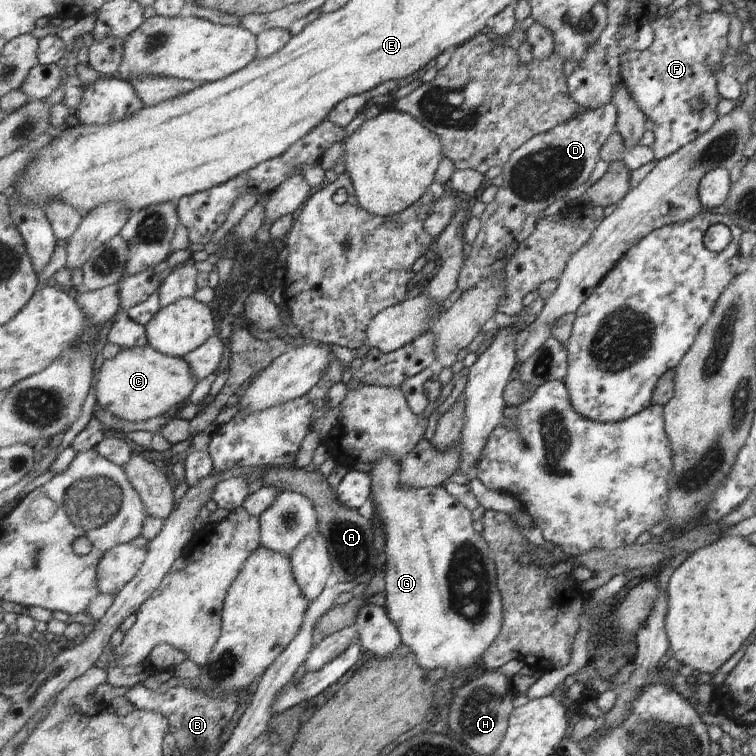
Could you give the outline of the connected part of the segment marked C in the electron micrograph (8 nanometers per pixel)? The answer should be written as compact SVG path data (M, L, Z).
M147 344L121 350L103 361L95 387L96 404L122 420L141 422L155 416L167 416L185 406L197 382L184 358L163 354Z

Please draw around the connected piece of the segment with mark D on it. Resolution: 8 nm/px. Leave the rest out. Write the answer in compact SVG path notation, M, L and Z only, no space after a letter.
M613 103L589 109L549 132L535 135L511 155L509 162L502 166L502 185L480 216L480 233L464 260L458 278L458 286L463 292L483 279L503 272L517 248L535 232L541 212L591 178L604 144L616 132L617 116Z

